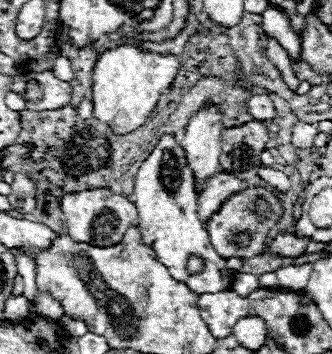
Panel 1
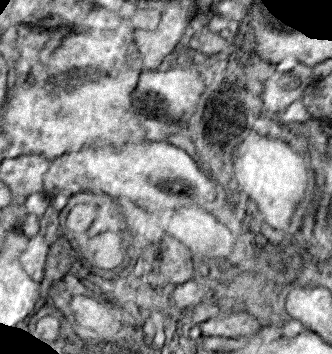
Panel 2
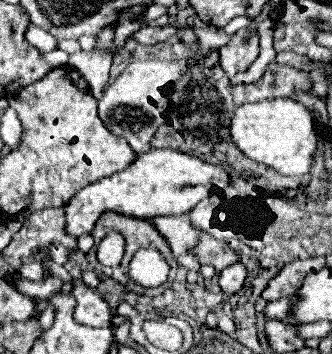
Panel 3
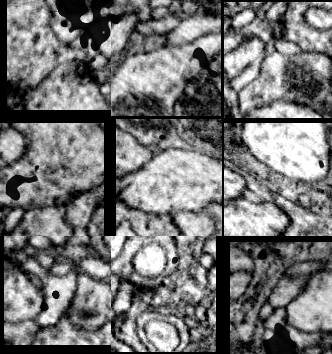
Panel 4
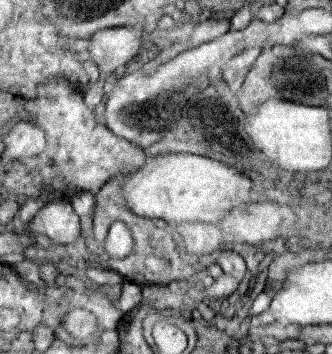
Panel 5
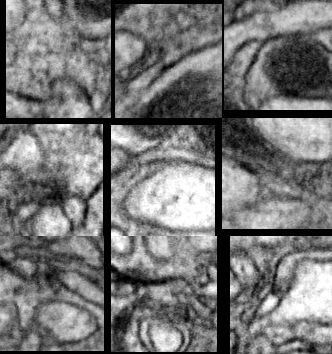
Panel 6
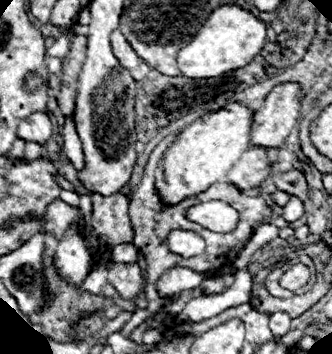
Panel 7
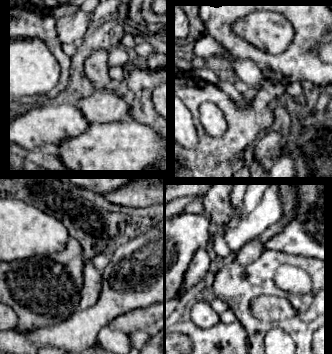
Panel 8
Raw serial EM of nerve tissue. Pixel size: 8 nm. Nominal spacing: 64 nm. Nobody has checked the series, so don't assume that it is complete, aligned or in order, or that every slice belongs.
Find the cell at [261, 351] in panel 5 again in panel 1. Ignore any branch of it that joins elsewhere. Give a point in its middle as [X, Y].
[324, 51]

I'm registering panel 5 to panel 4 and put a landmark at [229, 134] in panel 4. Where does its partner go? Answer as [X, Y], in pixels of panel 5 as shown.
[226, 127]

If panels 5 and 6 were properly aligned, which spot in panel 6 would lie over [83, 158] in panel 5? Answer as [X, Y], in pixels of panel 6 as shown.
[75, 164]

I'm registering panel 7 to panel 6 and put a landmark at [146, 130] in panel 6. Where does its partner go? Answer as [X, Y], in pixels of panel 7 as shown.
[117, 155]

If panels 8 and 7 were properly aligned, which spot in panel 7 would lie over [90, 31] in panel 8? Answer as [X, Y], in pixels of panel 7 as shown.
[331, 208]

